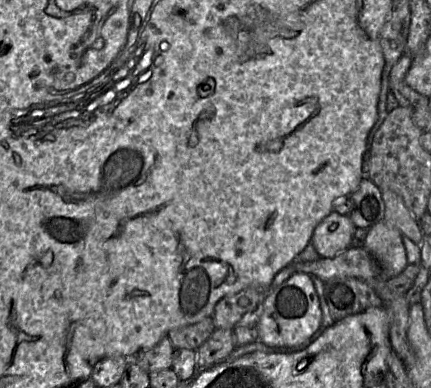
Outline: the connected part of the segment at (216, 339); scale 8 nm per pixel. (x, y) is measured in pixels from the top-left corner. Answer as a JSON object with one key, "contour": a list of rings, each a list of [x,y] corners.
{"contour":[[[216,328],[210,337],[196,350],[198,372],[224,361],[236,348],[231,329]]]}

